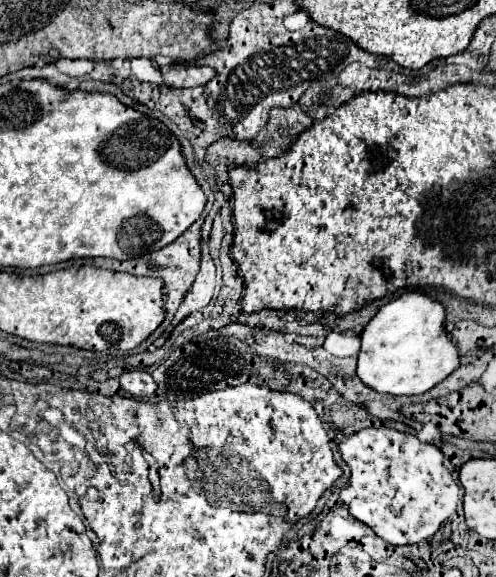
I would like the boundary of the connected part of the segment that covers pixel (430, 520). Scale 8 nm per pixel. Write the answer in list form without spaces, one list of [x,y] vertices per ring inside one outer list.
[[[363,428],[339,444],[343,462],[351,468],[349,484],[341,490],[341,502],[359,522],[371,526],[383,540],[403,546],[433,536],[457,508],[457,482],[443,466],[443,452],[435,444],[419,442],[417,436],[393,428]]]

